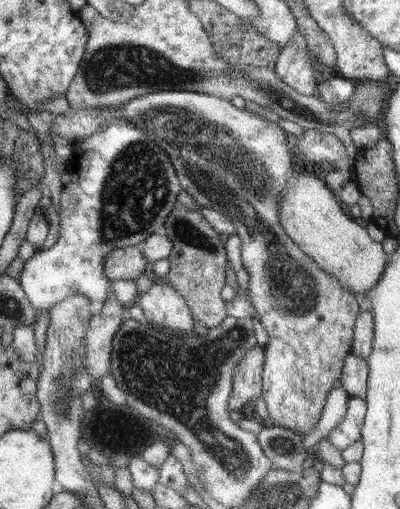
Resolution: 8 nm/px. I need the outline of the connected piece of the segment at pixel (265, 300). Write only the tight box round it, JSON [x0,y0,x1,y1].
[51,90,360,436]

